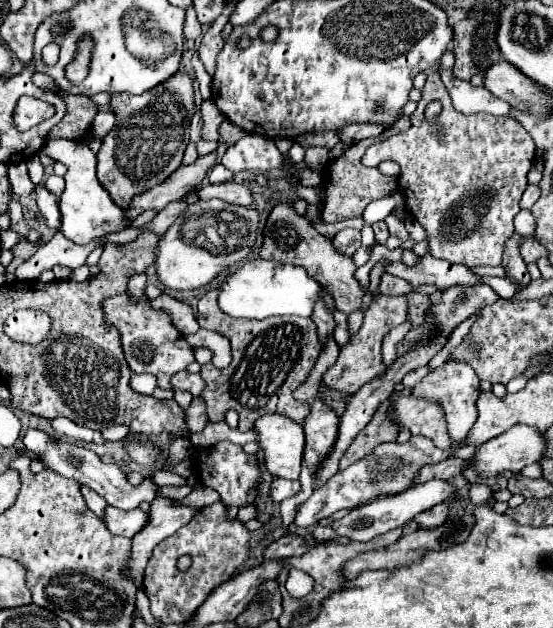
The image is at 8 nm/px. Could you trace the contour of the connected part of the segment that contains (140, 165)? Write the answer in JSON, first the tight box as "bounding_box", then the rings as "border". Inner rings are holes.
{"bounding_box":[97,69,195,209],"border":[[[179,69],[167,81],[141,95],[111,95],[111,109],[115,113],[115,127],[101,141],[97,177],[109,191],[113,203],[125,209],[135,193],[165,181],[181,165],[183,151],[189,143],[189,123],[195,113],[193,81]]]}

